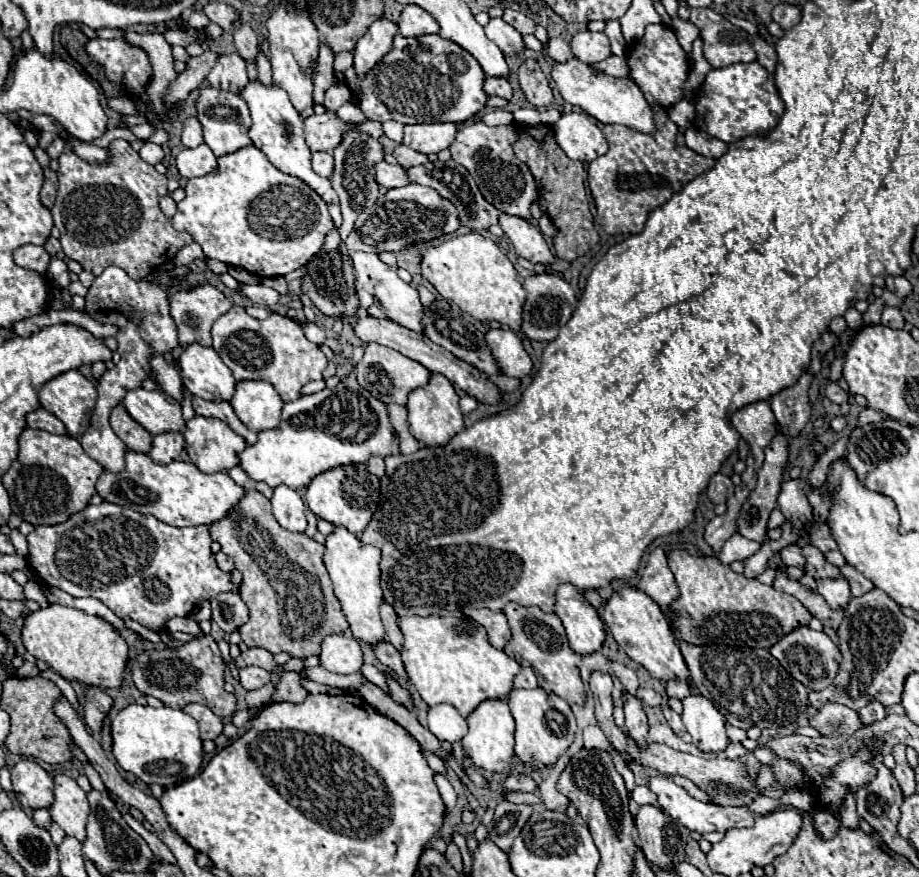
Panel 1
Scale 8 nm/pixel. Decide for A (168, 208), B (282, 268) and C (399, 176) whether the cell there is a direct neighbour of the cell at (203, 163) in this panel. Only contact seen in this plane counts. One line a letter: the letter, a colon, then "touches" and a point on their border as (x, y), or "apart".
A: apart
B: touches (206, 173)
C: apart

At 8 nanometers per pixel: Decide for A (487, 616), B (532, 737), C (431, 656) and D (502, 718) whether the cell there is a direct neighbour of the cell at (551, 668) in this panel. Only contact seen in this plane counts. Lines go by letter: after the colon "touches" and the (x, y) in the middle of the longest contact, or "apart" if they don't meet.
A: touches (509, 628)
B: touches (554, 694)
C: touches (512, 658)
D: apart

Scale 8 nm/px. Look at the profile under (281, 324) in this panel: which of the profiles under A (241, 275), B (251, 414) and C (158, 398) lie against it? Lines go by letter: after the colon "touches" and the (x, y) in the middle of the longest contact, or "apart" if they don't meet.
A: apart
B: touches (268, 383)
C: apart

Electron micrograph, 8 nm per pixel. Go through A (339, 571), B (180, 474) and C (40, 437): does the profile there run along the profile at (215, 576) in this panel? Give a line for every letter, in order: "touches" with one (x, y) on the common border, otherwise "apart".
A: apart
B: touches (154, 515)
C: touches (63, 521)

